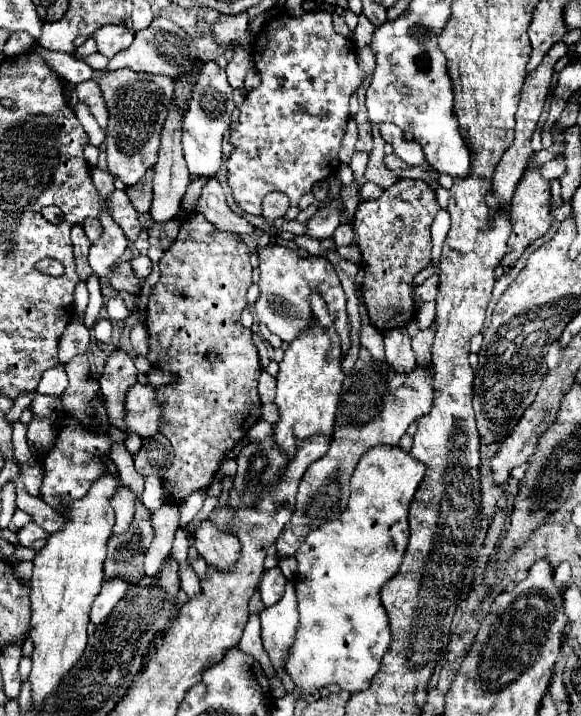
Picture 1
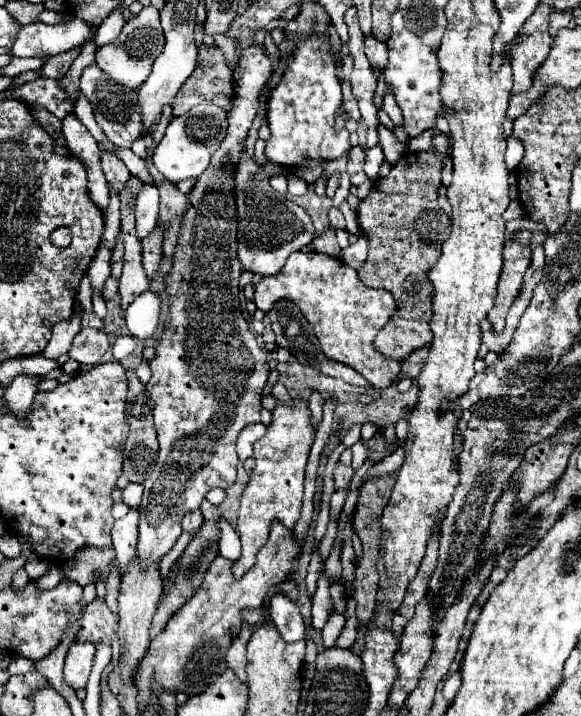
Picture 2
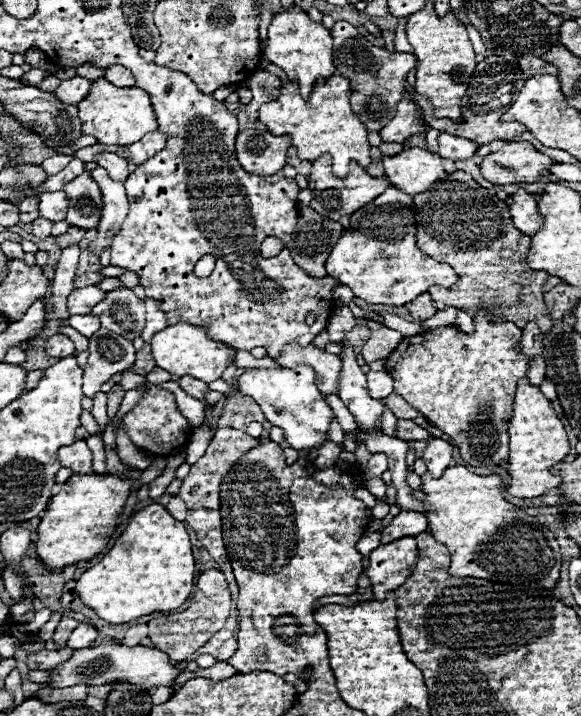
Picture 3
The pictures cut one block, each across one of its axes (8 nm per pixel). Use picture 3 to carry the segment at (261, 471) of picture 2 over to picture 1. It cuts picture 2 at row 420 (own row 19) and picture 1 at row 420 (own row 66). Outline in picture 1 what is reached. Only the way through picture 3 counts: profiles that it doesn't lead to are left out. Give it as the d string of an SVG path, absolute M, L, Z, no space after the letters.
M316 290L310 298L310 308L314 314L314 324L302 330L294 342L284 352L278 372L276 384L276 404L280 408L280 422L274 426L274 440L288 458L296 452L296 440L310 438L312 434L332 434L332 426L336 420L338 396L344 382L342 360L344 352L340 346L340 338L334 330L334 318L328 314L326 302Z

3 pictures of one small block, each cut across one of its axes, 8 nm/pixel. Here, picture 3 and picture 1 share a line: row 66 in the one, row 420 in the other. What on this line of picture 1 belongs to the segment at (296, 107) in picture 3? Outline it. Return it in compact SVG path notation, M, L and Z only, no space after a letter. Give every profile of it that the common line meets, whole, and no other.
M272 403L263 404L261 408L261 417L271 424L275 424L279 420L279 412L277 405Z

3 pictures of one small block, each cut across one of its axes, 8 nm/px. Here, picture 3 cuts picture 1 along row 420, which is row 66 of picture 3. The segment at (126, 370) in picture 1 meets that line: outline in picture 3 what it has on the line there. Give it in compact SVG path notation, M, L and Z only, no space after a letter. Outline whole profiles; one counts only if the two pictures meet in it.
M110 66L110 68L106 68L106 76L104 78L108 82L112 82L114 86L118 86L118 88L130 88L130 86L136 84L132 72L128 68L124 68L124 66Z

